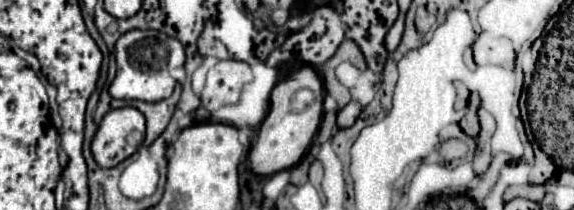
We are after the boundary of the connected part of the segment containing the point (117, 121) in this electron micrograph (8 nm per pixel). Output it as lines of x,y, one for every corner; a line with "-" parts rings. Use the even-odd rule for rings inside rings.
135,107
109,111
93,139
91,151
95,161
111,169
131,157
145,139
145,115

